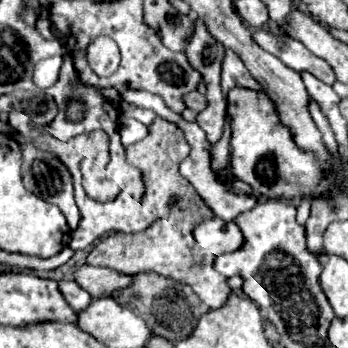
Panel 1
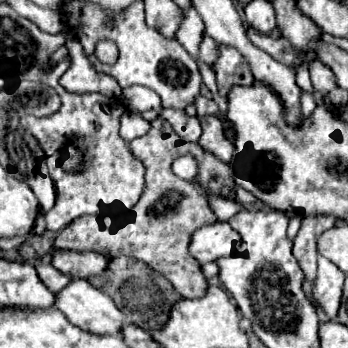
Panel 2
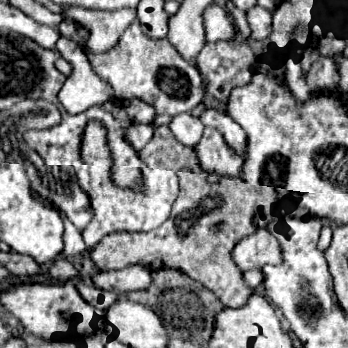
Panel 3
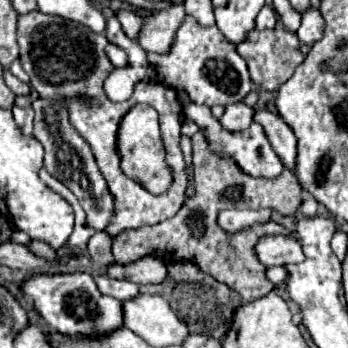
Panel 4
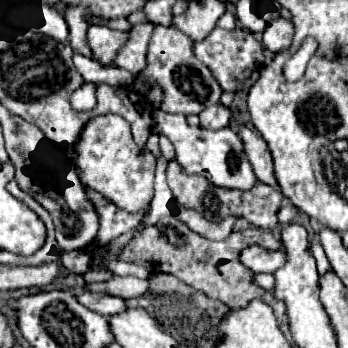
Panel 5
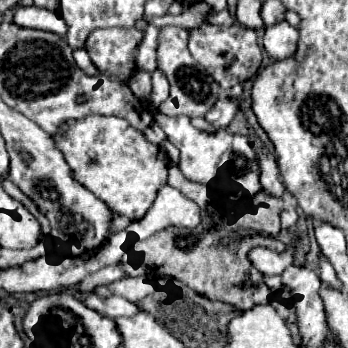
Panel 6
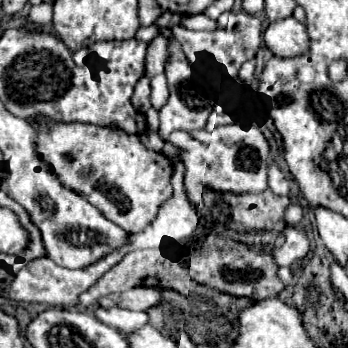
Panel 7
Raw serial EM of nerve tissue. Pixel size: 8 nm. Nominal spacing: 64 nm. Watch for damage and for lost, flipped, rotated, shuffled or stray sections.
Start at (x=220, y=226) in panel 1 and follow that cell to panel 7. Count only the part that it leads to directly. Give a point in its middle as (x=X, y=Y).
(x=297, y=244)

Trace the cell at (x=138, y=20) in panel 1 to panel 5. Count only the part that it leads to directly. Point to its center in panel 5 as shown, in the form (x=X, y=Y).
(x=188, y=86)

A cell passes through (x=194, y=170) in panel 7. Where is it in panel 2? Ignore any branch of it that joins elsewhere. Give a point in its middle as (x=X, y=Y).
(x=213, y=139)

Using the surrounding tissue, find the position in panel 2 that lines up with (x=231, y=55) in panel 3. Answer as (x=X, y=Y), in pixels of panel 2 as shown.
(x=234, y=50)

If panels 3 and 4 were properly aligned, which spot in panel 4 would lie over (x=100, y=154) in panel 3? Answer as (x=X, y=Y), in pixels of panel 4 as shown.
(x=143, y=143)

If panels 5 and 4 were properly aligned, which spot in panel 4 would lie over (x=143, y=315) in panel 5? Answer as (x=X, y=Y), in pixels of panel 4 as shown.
(x=165, y=305)

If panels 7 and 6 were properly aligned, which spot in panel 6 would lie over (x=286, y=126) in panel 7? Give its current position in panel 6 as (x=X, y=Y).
(x=284, y=135)

